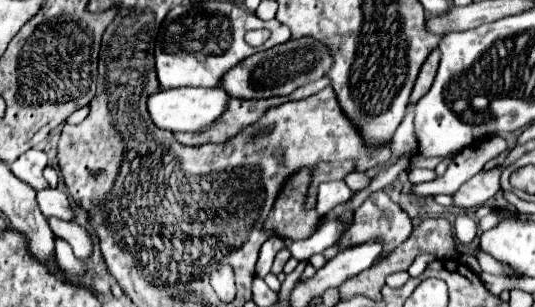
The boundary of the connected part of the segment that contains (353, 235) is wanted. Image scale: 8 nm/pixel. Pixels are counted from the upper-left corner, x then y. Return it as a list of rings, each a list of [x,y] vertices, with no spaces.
[[[373,192],[363,206],[359,206],[355,210],[355,218],[353,218],[353,224],[351,228],[341,236],[339,242],[335,242],[331,248],[323,250],[323,256],[325,258],[333,258],[335,254],[351,248],[351,246],[359,246],[363,242],[379,242],[383,246],[383,252],[391,252],[393,248],[397,248],[401,242],[405,242],[411,234],[411,220],[409,216],[401,210],[401,206],[397,206],[395,202],[389,200],[389,196],[385,192]]]

